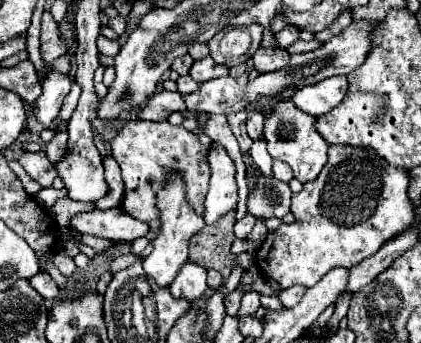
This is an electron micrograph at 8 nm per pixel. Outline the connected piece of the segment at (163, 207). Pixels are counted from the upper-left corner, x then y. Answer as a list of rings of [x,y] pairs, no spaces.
[[[170,174],[166,188],[162,190],[162,194],[158,194],[158,210],[160,210],[160,220],[162,220],[162,228],[156,236],[154,250],[148,258],[142,260],[144,272],[146,276],[150,276],[158,286],[170,286],[174,282],[174,278],[178,276],[180,268],[186,264],[188,260],[188,240],[206,226],[204,218],[194,214],[194,210],[190,210],[190,204],[186,202],[184,196],[184,186],[182,186],[182,178],[178,178],[178,174]]]

